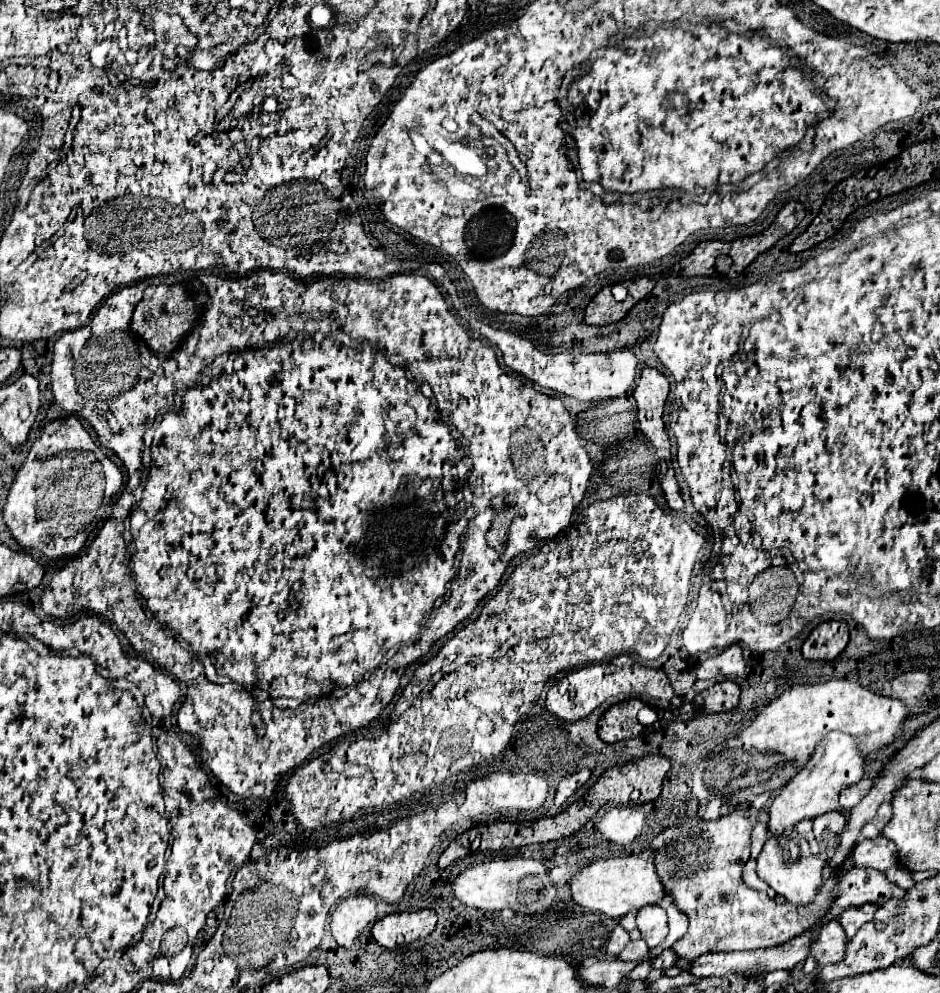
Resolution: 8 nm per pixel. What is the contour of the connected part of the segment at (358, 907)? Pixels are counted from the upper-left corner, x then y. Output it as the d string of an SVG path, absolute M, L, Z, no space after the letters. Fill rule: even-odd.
M347 896L331 916L331 934L337 944L349 948L365 926L377 920L377 902L371 896Z

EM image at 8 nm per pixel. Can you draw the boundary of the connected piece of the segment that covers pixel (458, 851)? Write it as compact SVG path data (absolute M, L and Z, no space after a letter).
M455 838L455 840L447 846L447 850L441 854L441 858L439 858L439 868L443 870L443 868L447 868L451 862L455 862L455 860L459 860L459 858L463 858L463 856L467 856L467 846L463 846L461 838Z

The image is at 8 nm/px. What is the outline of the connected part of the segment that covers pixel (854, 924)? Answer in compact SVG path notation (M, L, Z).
M867 902L867 904L863 904L863 906L847 908L847 912L843 912L843 916L839 918L839 922L841 922L841 924L843 924L843 928L845 928L847 940L851 940L851 938L855 936L855 932L857 932L863 924L867 924L867 922L873 918L875 908L877 908L875 904Z

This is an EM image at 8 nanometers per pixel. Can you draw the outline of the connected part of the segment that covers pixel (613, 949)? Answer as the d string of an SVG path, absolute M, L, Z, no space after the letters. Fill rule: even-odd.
M617 924L617 926L613 928L613 932L611 932L611 936L609 936L607 952L613 954L613 956L617 956L617 954L623 950L623 946L627 946L627 942L629 942L629 932L627 932L623 926Z

